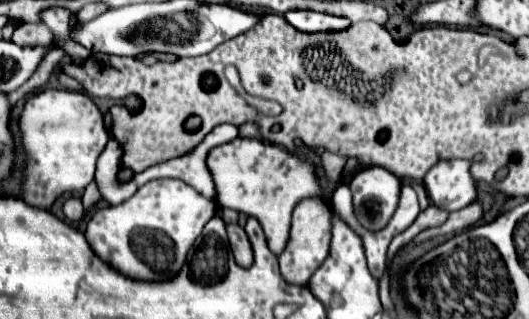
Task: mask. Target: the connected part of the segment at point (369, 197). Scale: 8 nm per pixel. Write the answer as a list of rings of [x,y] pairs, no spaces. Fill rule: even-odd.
[[[373,165],[359,169],[351,177],[349,189],[353,191],[353,205],[361,225],[377,231],[387,225],[397,207],[401,181],[391,171]]]

